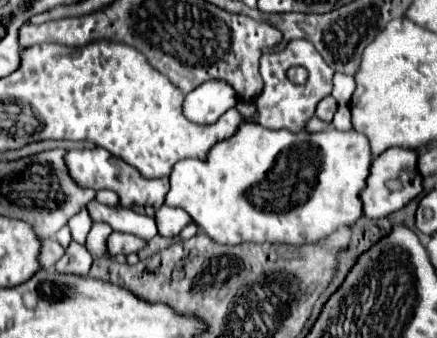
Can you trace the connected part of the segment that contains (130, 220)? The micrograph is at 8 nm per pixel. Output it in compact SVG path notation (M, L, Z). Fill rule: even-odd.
M90 201L88 211L94 222L106 222L112 225L114 231L126 231L130 235L142 237L144 241L150 241L158 233L152 217L134 212L131 208L121 205L110 207L98 201Z

